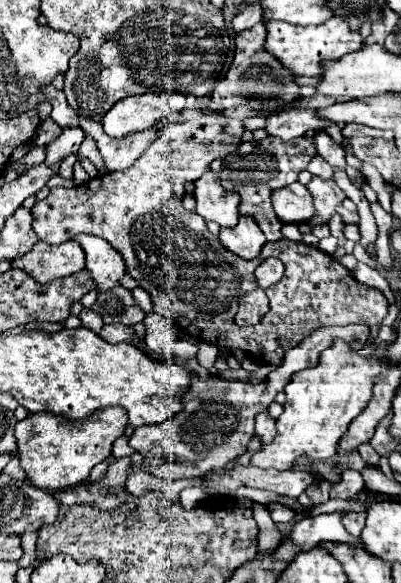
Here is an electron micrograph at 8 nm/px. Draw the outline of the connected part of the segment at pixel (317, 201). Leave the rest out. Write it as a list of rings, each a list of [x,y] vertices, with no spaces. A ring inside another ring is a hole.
[[[312,177],[312,181],[308,183],[308,189],[314,197],[314,207],[316,207],[316,215],[310,221],[310,225],[314,227],[330,219],[336,207],[344,201],[344,193],[340,191],[334,179],[320,179],[320,177]]]

